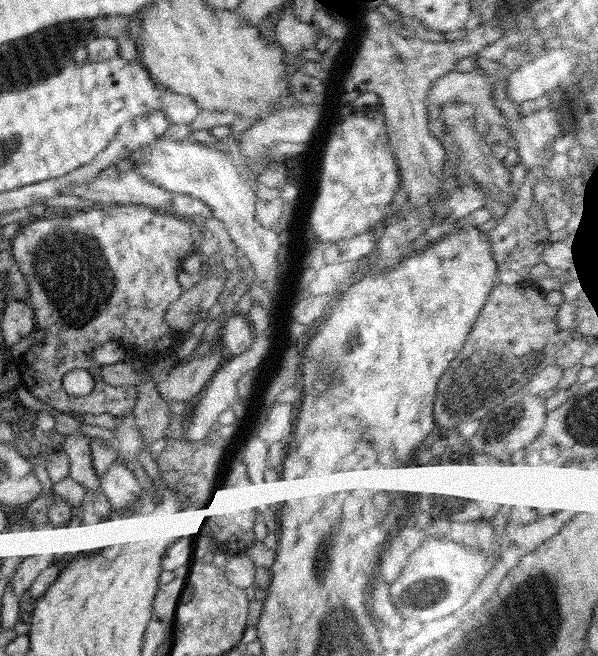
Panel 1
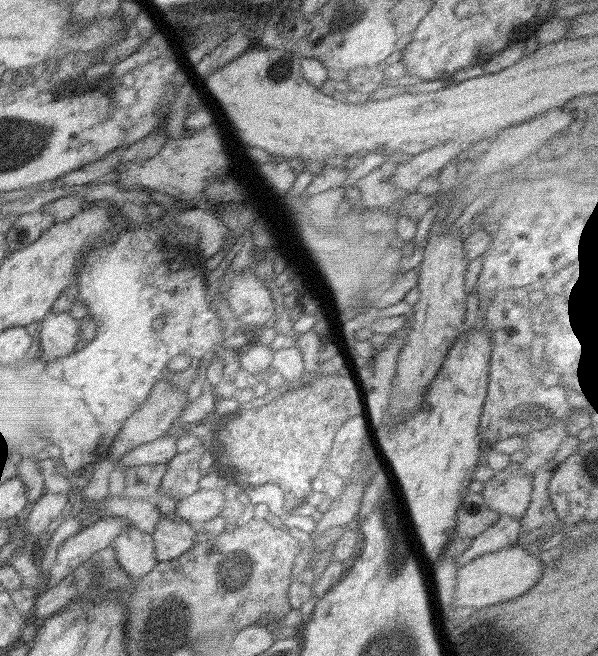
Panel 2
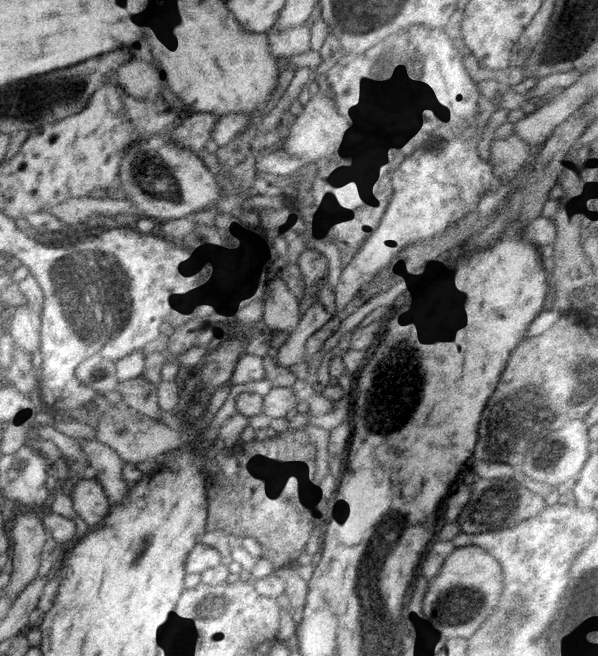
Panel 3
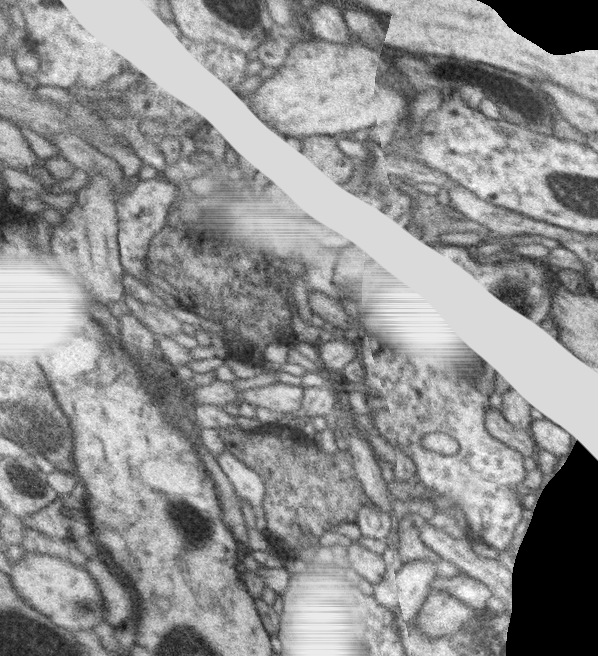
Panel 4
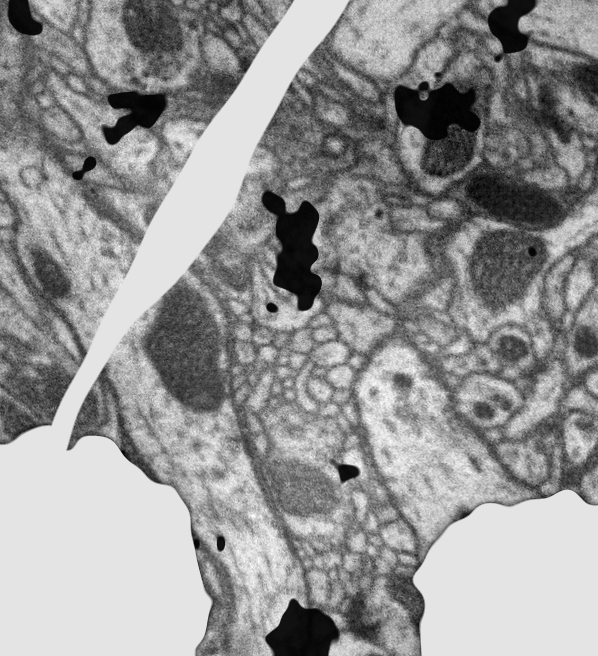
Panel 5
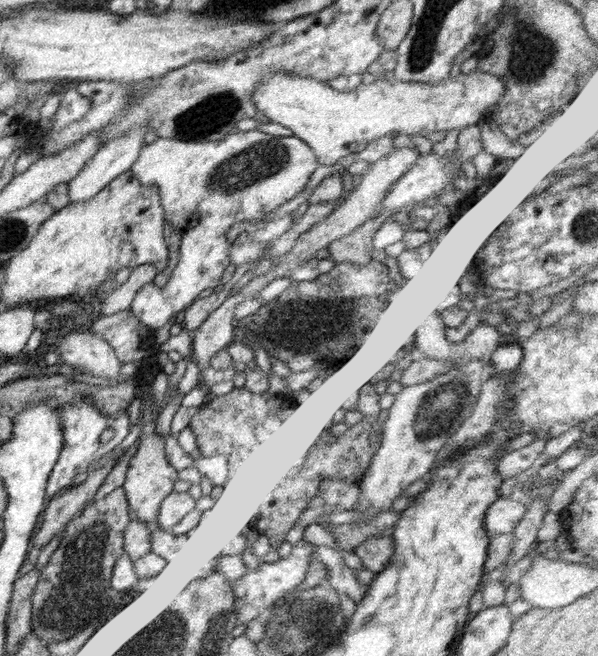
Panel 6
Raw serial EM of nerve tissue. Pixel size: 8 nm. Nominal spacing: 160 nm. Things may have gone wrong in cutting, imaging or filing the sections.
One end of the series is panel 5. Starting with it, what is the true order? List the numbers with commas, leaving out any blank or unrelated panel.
5, 3, 1, 4, 2, 6

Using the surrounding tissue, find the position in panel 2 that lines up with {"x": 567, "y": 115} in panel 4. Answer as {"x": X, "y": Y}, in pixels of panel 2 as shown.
{"x": 60, "y": 51}

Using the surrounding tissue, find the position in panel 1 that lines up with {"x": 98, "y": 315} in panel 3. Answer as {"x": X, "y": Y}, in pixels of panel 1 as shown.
{"x": 81, "y": 291}

